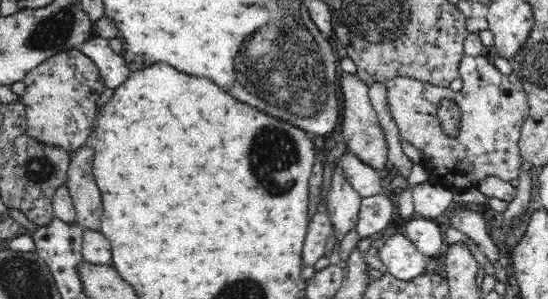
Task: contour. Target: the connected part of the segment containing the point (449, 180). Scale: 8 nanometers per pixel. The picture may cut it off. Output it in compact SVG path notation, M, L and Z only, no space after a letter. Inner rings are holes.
M489 54L463 56L459 76L464 85L458 92L415 78L397 77L386 82L388 105L401 138L429 157L430 162L425 164L430 174L429 181L442 184L456 196L461 191L476 187L485 176L497 176L503 181L517 179L520 168L526 166L518 143L530 113L527 95L513 79L503 75L489 62L489 57ZM441 98L454 100L463 111L461 132L457 138L449 138L440 127L436 111Z

